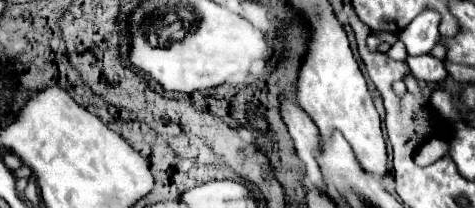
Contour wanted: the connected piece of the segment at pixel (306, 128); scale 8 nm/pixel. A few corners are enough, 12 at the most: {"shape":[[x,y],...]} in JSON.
{"shape":[[281,97],[281,117],[307,167],[309,181],[327,191],[315,151],[317,125],[297,105]]}

